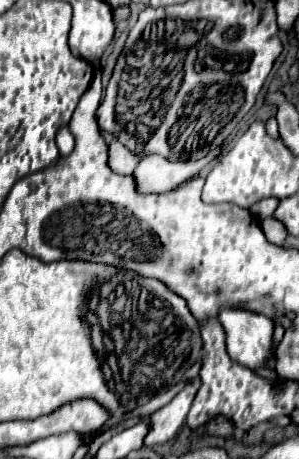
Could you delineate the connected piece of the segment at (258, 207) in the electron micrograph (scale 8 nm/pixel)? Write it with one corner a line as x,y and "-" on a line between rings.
269,197
269,199
263,199
263,201
259,201
259,203
253,203
253,205
249,207
249,211
253,211
253,217
257,217
257,219
261,221
261,219
273,215
273,209
277,207
277,203
279,203
279,199

